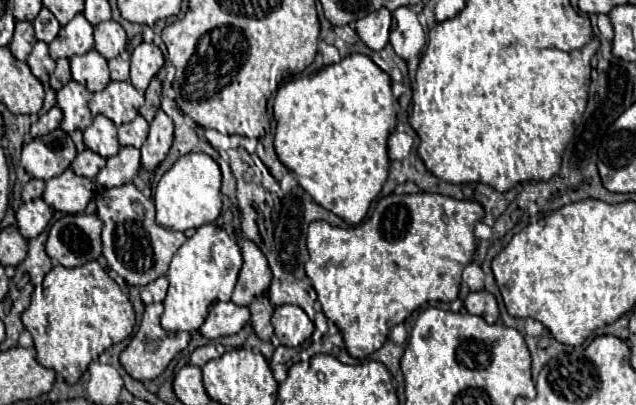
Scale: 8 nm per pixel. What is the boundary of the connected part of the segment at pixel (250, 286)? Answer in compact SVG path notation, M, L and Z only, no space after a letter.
M239 240L239 246L243 250L243 268L239 272L239 280L233 290L231 302L239 306L249 306L251 300L269 290L271 270L267 266L263 252L253 242Z

